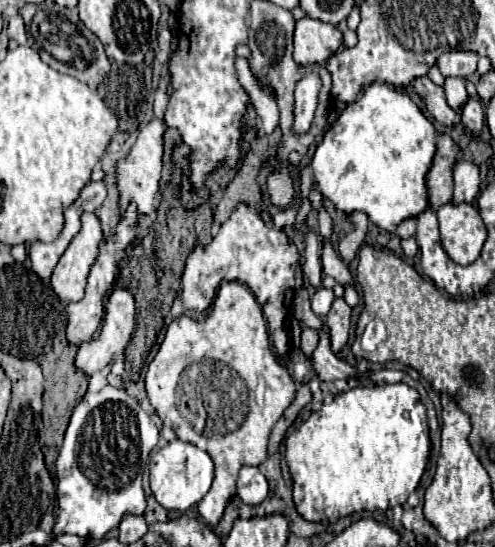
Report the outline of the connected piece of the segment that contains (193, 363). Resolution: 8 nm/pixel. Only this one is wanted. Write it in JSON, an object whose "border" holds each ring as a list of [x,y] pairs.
{"border":[[[222,281],[218,295],[212,303],[210,313],[204,319],[192,319],[188,315],[178,315],[166,329],[166,337],[156,353],[156,357],[148,365],[146,373],[146,393],[150,405],[162,419],[166,427],[170,427],[182,441],[194,441],[194,423],[204,423],[206,451],[214,461],[216,475],[210,491],[198,503],[198,513],[212,527],[222,519],[222,513],[236,491],[236,477],[242,465],[260,465],[266,459],[268,437],[276,421],[282,417],[286,407],[294,401],[296,383],[286,371],[284,365],[272,353],[268,327],[262,317],[262,309],[254,295],[242,283]]]}

